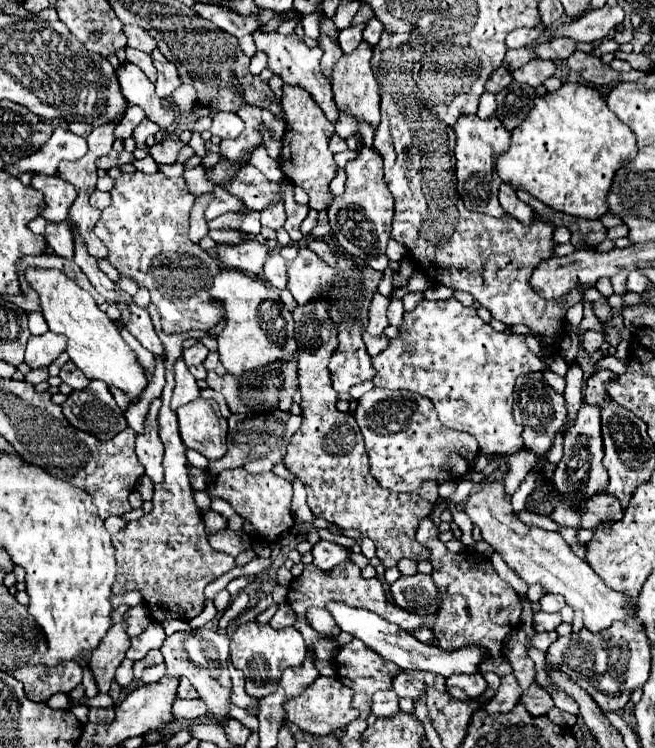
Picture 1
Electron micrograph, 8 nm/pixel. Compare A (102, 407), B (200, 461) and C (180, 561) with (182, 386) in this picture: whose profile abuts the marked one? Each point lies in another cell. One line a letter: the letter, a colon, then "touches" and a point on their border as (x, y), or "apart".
A: apart
B: apart
C: touches (174, 384)

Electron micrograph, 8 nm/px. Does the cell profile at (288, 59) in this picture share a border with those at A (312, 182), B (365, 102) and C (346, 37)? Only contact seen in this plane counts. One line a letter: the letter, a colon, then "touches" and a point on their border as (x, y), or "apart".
A: touches (312, 99)
B: touches (333, 94)
C: apart

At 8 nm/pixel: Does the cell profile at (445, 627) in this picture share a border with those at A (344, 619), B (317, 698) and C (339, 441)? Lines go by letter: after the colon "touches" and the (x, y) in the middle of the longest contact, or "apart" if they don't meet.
A: touches (460, 649)
B: apart
C: touches (418, 541)

